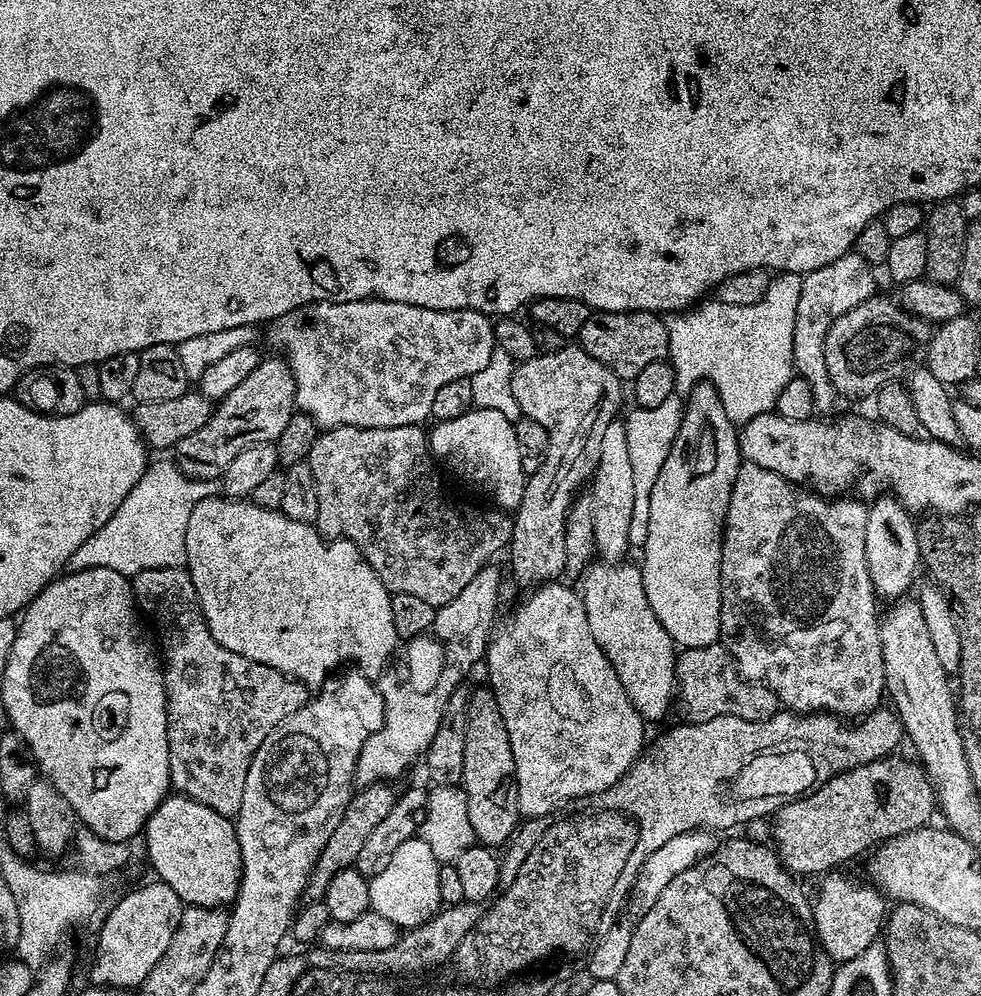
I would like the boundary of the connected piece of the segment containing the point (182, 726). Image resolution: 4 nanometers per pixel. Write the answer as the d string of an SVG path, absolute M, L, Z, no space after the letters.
M187 567L142 570L137 576L131 577L131 581L132 592L136 595L139 611L147 619L148 616L152 619L153 625L151 624L151 627L154 629L154 636L158 641L159 651L162 653L164 689L166 690L166 702L168 703L168 749L170 750L171 787L179 795L189 796L194 802L202 802L202 806L210 806L210 810L218 810L218 814L234 818L242 806L242 789L246 786L246 770L250 770L250 762L254 758L258 746L262 746L262 742L266 742L266 734L270 734L270 730L274 730L274 726L286 722L286 718L290 718L290 714L294 714L294 710L298 710L302 705L308 703L310 699L309 689L300 681L293 680L292 677L282 674L262 662L242 658L242 654L234 654L234 650L226 650L226 646L219 644L214 638L214 634L210 634L208 623L205 622L204 616L200 613L200 603L196 601L196 591L192 585L192 579Z

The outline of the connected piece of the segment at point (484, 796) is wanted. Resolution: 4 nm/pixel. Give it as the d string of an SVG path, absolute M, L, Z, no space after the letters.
M473 687L468 698L462 787L475 839L484 846L507 845L516 835L522 820L518 806L514 750L510 750L510 734L506 734L506 722L502 722L502 710L498 710L498 698L494 698L491 687L483 687Z

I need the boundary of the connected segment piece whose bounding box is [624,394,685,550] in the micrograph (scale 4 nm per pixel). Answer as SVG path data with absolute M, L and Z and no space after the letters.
M673 394L661 408L633 407L633 412L626 416L626 443L630 450L630 462L634 473L634 514L630 517L629 545L633 549L643 549L646 534L650 530L650 490L654 490L654 482L658 482L658 470L662 470L662 462L666 462L666 454L670 454L670 446L680 429L684 417L685 401Z

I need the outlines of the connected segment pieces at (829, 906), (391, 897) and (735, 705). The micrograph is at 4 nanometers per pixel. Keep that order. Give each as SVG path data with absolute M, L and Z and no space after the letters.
M833 870L823 877L824 885L816 900L814 896L812 904L816 937L833 962L858 958L862 950L881 939L886 924L886 900L880 889L867 883L859 884L854 877L843 876L842 873L843 871Z
M413 838L402 842L402 846L394 850L394 858L390 858L390 866L386 866L382 874L368 880L369 905L380 912L382 918L390 918L401 930L411 930L426 923L442 908L438 890L440 865L441 862L435 858L434 852L423 840Z
M723 643L701 648L685 648L676 662L678 704L684 707L683 719L689 724L710 722L710 718L737 716L747 720L765 720L781 707L774 690L764 684L753 684L744 679Z

